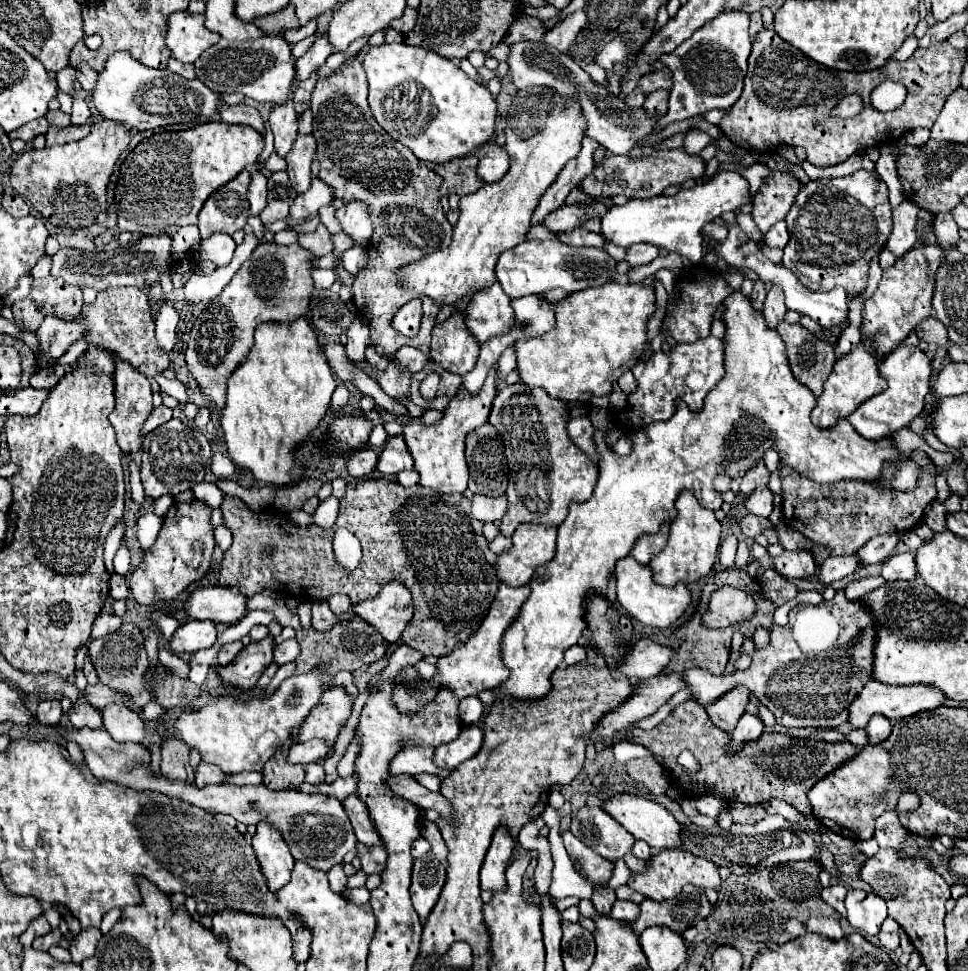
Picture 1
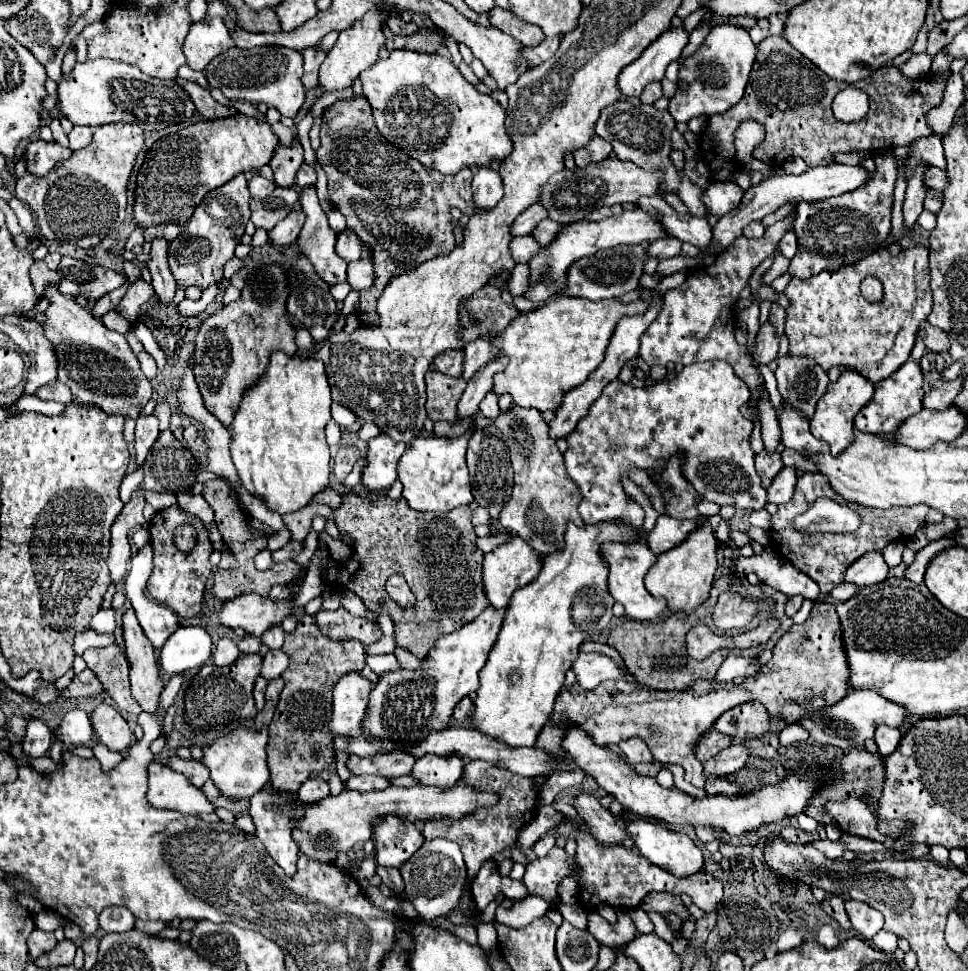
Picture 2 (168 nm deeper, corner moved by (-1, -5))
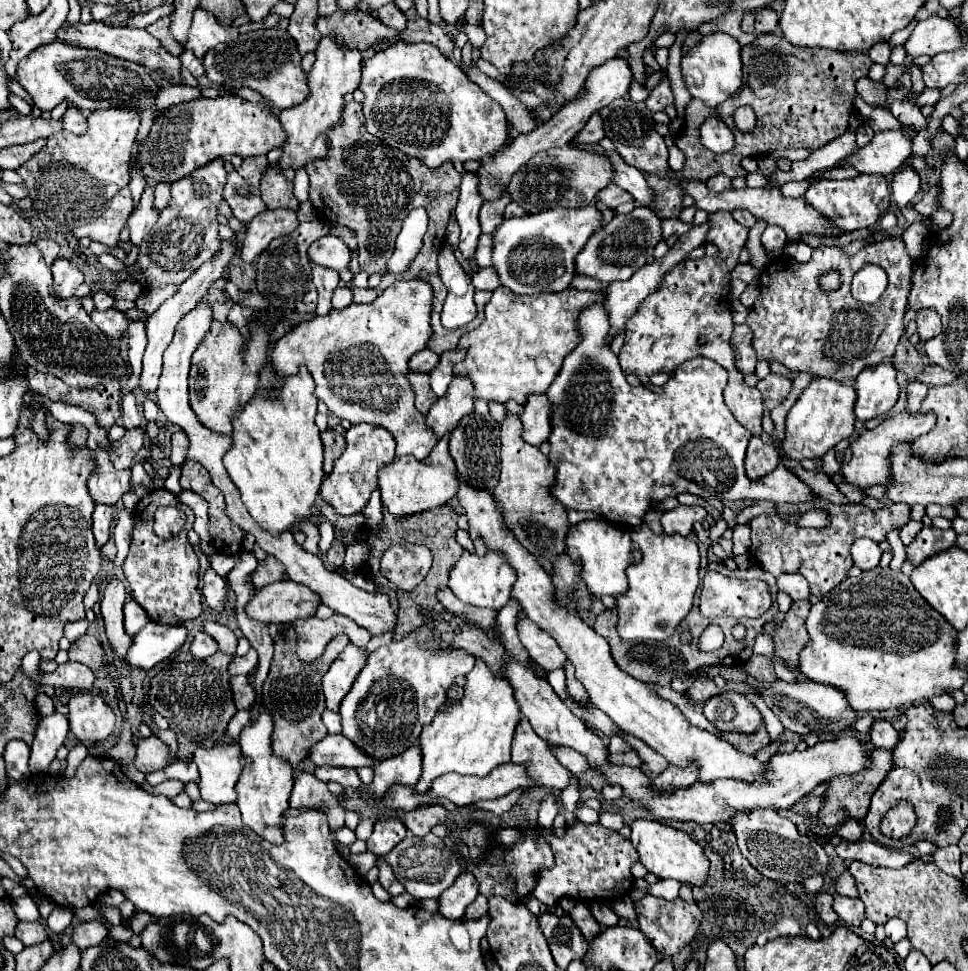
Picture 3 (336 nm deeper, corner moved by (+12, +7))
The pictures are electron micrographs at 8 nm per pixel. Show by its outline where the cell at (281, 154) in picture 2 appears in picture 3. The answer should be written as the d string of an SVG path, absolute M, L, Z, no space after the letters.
M269 166L261 180L261 196L265 200L265 206L269 210L275 208L289 208L299 210L299 200L293 196L293 182L285 180L285 176L279 174L279 168Z

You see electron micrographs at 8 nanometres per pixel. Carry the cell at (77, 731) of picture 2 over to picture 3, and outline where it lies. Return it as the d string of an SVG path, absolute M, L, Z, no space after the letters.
M55 712L39 722L29 758L29 770L33 774L45 774L49 770L49 764L55 760L55 752L65 742L67 732L69 720L63 714Z

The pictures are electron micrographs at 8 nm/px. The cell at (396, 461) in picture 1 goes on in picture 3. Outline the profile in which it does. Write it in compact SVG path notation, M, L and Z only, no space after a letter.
M355 424L345 432L345 442L347 442L345 452L335 462L333 472L321 484L321 496L339 516L353 516L365 508L371 492L377 488L379 468L389 464L389 460L393 460L395 440L391 432L381 426Z

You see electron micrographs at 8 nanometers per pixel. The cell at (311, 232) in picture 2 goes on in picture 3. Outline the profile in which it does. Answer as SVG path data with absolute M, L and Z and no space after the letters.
M313 266L313 284L319 292L319 304L317 304L317 316L325 316L331 312L331 296L339 284L339 274L329 268Z

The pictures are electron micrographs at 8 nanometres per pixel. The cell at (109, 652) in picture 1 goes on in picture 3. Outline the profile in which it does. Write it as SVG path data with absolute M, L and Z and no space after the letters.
M85 634L71 644L69 660L81 662L81 664L89 666L91 670L101 670L105 666L103 664L103 646L95 636Z

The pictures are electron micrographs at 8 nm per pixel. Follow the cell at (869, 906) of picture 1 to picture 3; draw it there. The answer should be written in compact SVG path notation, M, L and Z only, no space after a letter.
M835 894L833 910L839 914L839 918L847 926L859 926L861 920L865 918L865 908L863 908L863 902L859 898L847 898L847 896Z

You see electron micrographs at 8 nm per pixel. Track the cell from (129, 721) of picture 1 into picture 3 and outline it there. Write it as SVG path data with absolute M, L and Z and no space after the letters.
M95 692L73 694L67 702L69 730L79 742L101 742L115 732L115 714Z

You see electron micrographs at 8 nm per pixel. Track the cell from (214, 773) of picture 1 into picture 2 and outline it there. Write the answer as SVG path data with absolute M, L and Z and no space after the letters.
M172 756L170 768L184 774L196 788L202 788L204 782L210 778L210 772L208 772L208 768L204 766L202 760L182 760L178 756Z

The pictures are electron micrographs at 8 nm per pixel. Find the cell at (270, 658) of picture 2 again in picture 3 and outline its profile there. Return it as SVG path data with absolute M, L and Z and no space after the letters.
M251 648L245 656L233 656L229 664L229 676L239 676L239 674L251 674L257 668L257 652Z

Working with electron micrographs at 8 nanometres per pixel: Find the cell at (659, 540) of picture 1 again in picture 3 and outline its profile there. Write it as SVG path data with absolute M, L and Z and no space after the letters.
M699 504L677 506L675 510L669 510L661 516L661 524L663 524L663 530L667 534L689 536L693 524L695 522L705 522L705 518L707 518L707 510Z

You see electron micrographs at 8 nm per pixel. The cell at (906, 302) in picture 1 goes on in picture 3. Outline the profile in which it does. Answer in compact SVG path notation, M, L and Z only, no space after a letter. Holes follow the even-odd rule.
M887 238L887 240L883 240L883 242L867 244L867 246L865 246L857 256L853 256L853 258L843 256L837 246L821 246L815 248L815 250L813 250L813 258L811 258L811 262L807 262L807 264L799 264L799 262L795 262L795 260L793 260L791 256L787 256L787 254L775 258L775 260L761 272L761 278L759 278L761 292L759 292L759 296L757 296L757 300L755 300L755 304L753 304L751 312L749 312L749 316L747 316L747 320L745 320L745 324L753 330L753 348L755 348L757 358L759 358L759 360L767 360L767 362L773 362L773 360L775 360L775 362L781 362L781 364L785 364L791 372L811 372L813 376L825 376L825 378L833 378L833 380L855 380L857 374L859 374L863 368L875 366L875 364L883 362L883 358L893 356L895 346L897 346L897 342L899 342L899 338L901 338L901 334L903 334L903 330L905 330L905 312L907 312L907 296L909 296L909 292L911 292L913 264L915 264L915 262L913 262L913 258L907 254L905 244L903 244L901 238ZM865 264L877 264L877 266L881 266L881 268L887 272L887 276L889 276L889 286L887 286L887 290L883 292L883 296L881 296L875 304L861 304L859 300L855 300L855 298L851 296L851 288L849 288L851 278L853 278L853 274L859 272ZM829 270L839 270L841 276L843 276L843 284L841 284L841 288L839 288L837 292L825 294L825 292L819 288L819 282L817 282L817 280L819 280L821 274L825 274L825 272L829 272Z

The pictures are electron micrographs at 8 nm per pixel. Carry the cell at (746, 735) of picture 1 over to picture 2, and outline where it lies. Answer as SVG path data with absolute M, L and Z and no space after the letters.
M732 744L730 748L722 750L718 756L704 764L704 776L722 778L740 770L750 758L750 748L746 744Z

